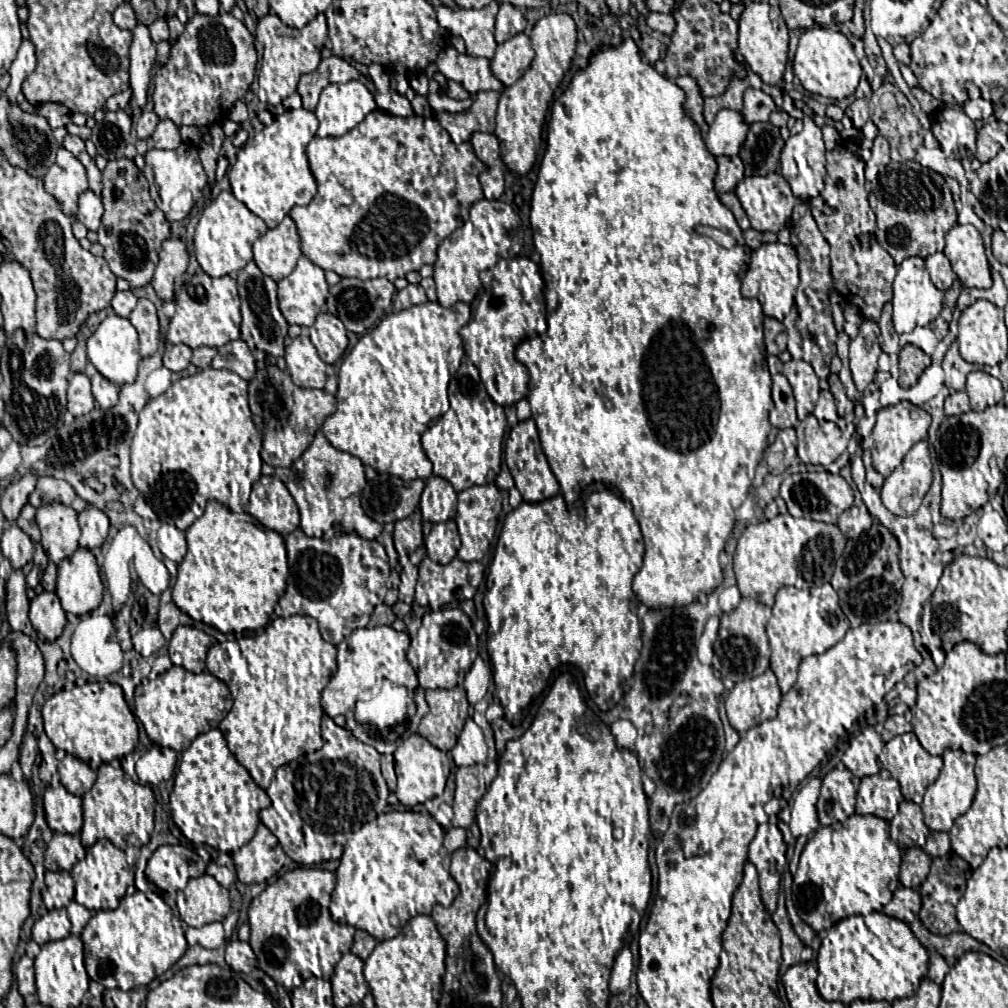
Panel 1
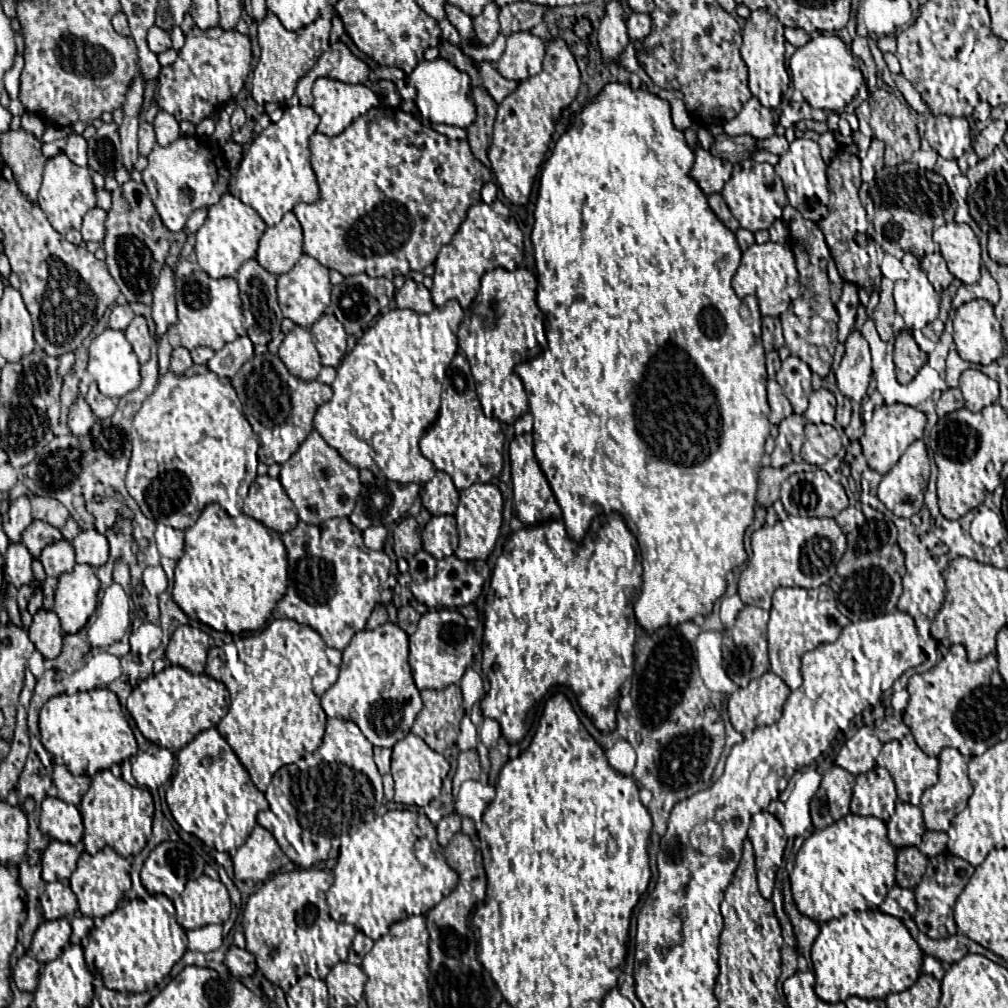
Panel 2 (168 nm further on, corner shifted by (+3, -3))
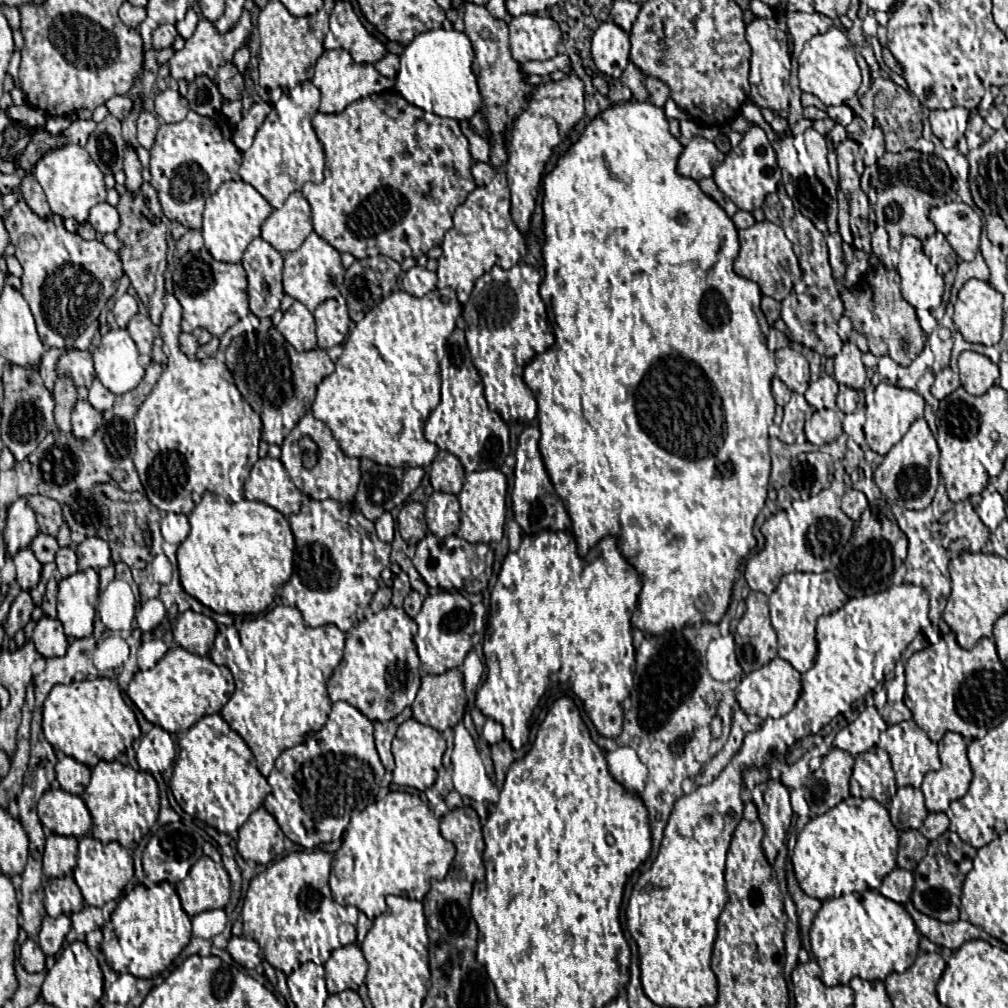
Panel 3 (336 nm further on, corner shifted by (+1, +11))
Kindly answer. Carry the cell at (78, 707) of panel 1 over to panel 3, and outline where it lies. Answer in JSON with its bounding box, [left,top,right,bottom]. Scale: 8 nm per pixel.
[43,678,141,766]

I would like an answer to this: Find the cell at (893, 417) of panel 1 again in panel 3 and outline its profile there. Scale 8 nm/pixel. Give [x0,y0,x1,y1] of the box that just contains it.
[863,382,925,456]

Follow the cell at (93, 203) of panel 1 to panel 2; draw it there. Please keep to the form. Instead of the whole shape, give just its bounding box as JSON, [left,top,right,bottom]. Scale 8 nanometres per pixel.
[81,208,105,242]

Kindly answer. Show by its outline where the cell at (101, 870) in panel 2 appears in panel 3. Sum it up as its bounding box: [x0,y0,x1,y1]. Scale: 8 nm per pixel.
[75,836,134,908]

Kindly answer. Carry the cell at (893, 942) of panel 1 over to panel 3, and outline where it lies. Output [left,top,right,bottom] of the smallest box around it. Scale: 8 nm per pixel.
[811,890,919,986]

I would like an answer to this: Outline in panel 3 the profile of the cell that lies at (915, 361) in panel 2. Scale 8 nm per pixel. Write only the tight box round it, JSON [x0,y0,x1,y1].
[841,262,927,366]

